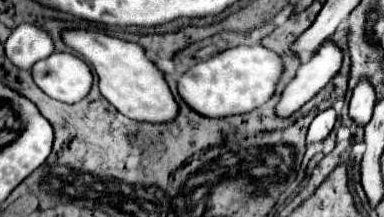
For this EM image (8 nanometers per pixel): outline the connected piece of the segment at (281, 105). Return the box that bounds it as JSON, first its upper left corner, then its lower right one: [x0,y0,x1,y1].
[275,41,343,117]

